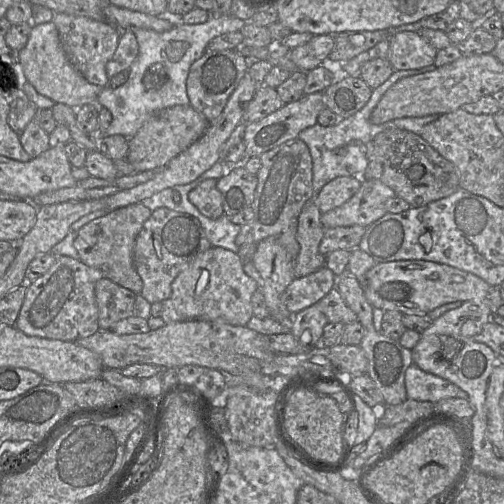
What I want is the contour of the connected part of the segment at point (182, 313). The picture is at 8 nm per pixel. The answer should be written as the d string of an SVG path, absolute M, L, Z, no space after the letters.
M211 247L199 254L174 279L171 296L161 302L160 318L165 324L202 319L246 326L253 317L251 299L257 289L257 283L245 274L243 261L237 253L222 247Z

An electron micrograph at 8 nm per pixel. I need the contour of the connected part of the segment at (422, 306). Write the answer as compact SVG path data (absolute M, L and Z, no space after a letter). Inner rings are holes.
M425 260L377 263L366 273L364 294L373 308L402 314L427 314L451 302L484 300L492 287L480 277L458 268Z

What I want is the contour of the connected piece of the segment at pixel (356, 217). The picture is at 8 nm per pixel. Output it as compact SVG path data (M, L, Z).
M363 180L359 190L341 206L321 215L325 229L360 225L367 227L388 213L395 192L379 180Z

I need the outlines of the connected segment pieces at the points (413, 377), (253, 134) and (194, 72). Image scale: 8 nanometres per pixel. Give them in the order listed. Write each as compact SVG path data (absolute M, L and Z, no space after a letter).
M412 363L405 373L407 398L417 401L437 403L447 398L462 398L468 400L465 391L454 383L425 372Z
M316 92L309 95L303 95L295 102L284 104L279 110L256 122L247 123L242 141L246 146L247 158L259 157L261 154L270 151L285 142L297 138L301 131L317 123L318 115L324 108L323 92Z
M237 49L206 51L193 62L186 80L190 105L202 114L209 123L217 119L226 103L245 75L250 61Z

